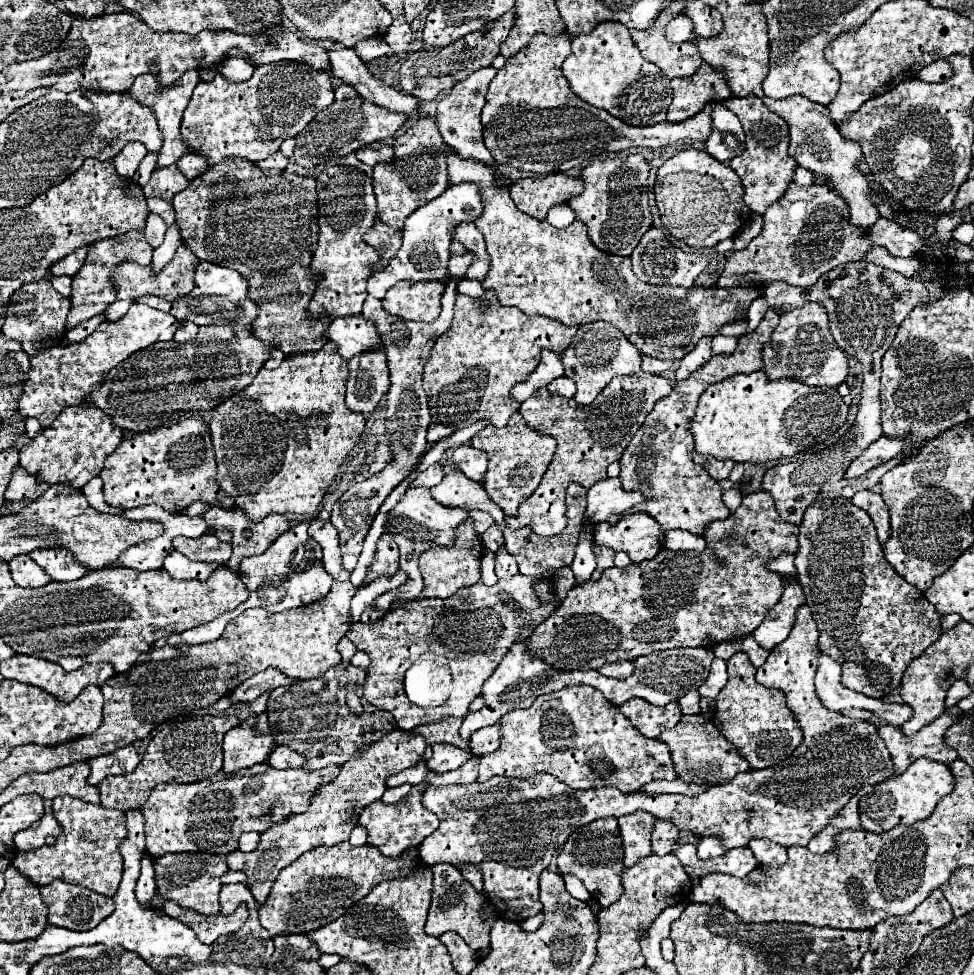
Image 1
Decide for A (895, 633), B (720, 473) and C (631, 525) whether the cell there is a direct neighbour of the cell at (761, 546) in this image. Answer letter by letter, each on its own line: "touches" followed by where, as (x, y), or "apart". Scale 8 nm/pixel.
A: touches (797, 539)
B: apart
C: touches (649, 559)

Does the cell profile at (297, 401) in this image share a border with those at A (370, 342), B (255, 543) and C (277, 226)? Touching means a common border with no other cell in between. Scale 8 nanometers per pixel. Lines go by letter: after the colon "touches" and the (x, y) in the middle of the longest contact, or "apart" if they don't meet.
A: touches (337, 350)
B: touches (257, 519)
C: touches (309, 351)

